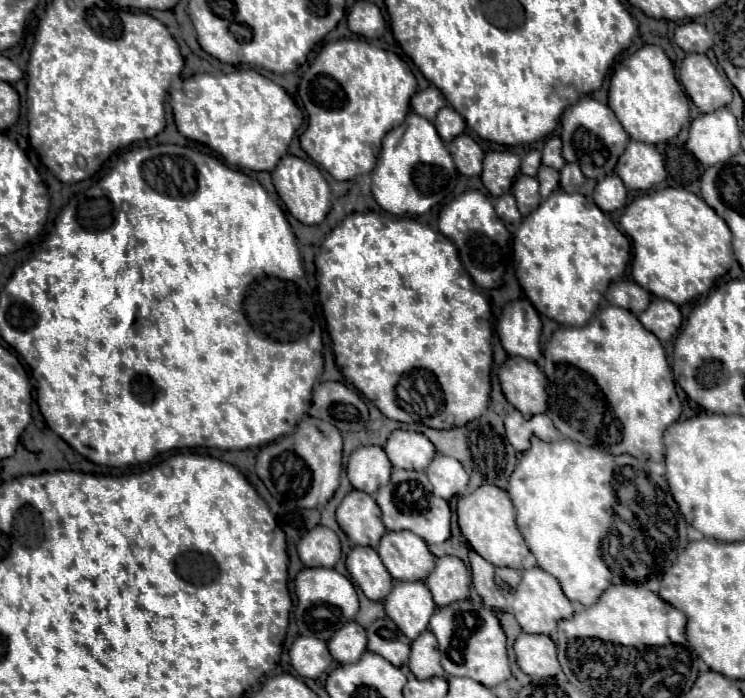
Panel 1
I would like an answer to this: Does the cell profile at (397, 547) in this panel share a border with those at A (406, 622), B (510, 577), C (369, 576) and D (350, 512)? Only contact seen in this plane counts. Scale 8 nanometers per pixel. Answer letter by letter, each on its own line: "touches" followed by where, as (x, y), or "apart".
A: touches (409, 581)
B: apart
C: touches (384, 565)
D: touches (380, 539)

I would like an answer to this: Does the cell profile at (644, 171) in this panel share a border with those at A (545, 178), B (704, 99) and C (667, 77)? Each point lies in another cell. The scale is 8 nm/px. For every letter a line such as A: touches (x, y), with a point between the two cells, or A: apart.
A: apart
B: apart
C: touches (642, 141)

